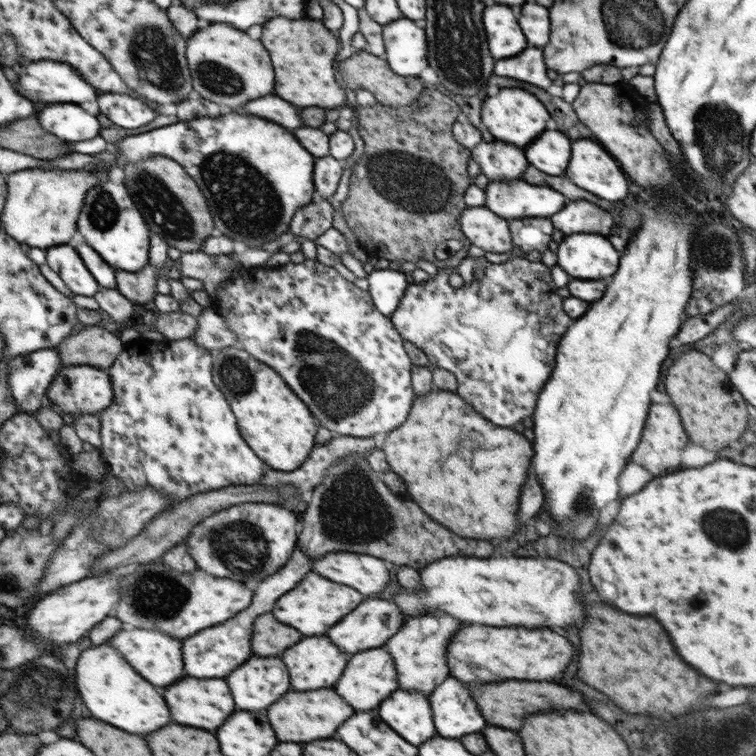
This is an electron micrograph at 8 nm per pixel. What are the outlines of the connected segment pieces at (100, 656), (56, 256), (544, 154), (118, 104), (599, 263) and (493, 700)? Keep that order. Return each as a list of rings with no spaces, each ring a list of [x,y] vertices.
[[[109,644],[84,650],[76,664],[76,686],[90,714],[132,734],[150,734],[170,722],[164,698],[142,676],[120,650]]]
[[[72,243],[57,244],[45,249],[46,264],[62,278],[73,294],[94,296],[98,293],[98,282],[76,252]]]
[[[546,130],[526,148],[526,158],[538,170],[550,176],[560,176],[570,160],[570,144],[570,138],[566,138],[562,132]]]
[[[102,93],[97,100],[102,114],[106,114],[120,128],[128,130],[150,124],[158,113],[134,95]]]
[[[598,234],[566,235],[558,245],[558,265],[569,276],[582,280],[600,280],[612,276],[618,268],[620,254]]]
[[[514,680],[514,682],[479,683],[472,686],[470,696],[476,700],[476,704],[486,720],[486,725],[502,726],[502,728],[510,728],[510,730],[518,730],[522,726],[524,708],[526,708],[526,716],[530,712],[540,712],[540,710],[548,710],[548,708],[558,708],[558,710],[574,708],[580,712],[588,712],[588,706],[580,692],[572,692],[564,686],[550,684],[550,682],[518,682],[518,680]]]

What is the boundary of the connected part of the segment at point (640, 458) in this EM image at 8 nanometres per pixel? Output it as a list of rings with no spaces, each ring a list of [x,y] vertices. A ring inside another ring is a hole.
[[[652,404],[649,410],[648,420],[642,431],[642,438],[638,443],[638,447],[632,454],[632,462],[640,464],[642,468],[646,468],[648,472],[652,472],[654,476],[680,466],[682,462],[682,450],[688,444],[688,436],[680,424],[680,416],[678,410],[672,404]]]

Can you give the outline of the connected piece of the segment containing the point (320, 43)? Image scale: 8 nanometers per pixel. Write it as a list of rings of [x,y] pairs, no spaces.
[[[276,16],[264,24],[262,44],[270,52],[276,70],[274,94],[292,102],[298,108],[318,106],[339,108],[346,104],[346,90],[338,86],[334,74],[334,60],[340,52],[340,38],[323,24],[321,20],[300,18],[290,20]]]

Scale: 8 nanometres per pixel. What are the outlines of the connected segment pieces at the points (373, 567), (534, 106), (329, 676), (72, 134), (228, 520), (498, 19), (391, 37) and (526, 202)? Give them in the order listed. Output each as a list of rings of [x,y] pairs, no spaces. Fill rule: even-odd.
[[[330,552],[324,558],[314,562],[312,568],[316,574],[330,578],[332,582],[346,584],[362,594],[375,595],[382,592],[390,581],[390,574],[384,560],[366,554],[346,554]]]
[[[504,88],[496,96],[486,98],[482,106],[481,122],[492,136],[498,138],[496,141],[502,140],[507,144],[516,144],[520,148],[528,146],[542,130],[546,130],[548,120],[550,120],[550,114],[544,108],[544,104],[534,94],[528,94],[518,88]]]
[[[310,636],[310,638],[302,638],[298,644],[288,648],[282,654],[282,662],[288,666],[290,686],[298,692],[306,692],[306,690],[334,686],[348,662],[348,654],[338,650],[326,636]]]
[[[50,104],[38,114],[38,120],[44,130],[70,144],[93,140],[100,132],[100,122],[76,104]]]
[[[272,503],[232,505],[194,526],[185,539],[189,546],[188,553],[196,561],[197,568],[206,570],[208,574],[214,574],[218,578],[234,578],[240,582],[260,582],[284,566],[296,546],[297,516],[288,510],[290,507]],[[224,546],[232,546],[232,552],[222,552]]]
[[[494,3],[483,11],[483,26],[494,58],[516,56],[526,48],[526,38],[518,23],[517,10]]]
[[[401,17],[383,26],[383,42],[389,68],[402,77],[419,78],[429,66],[425,30]]]
[[[518,178],[490,181],[484,192],[486,207],[508,221],[524,217],[550,218],[566,206],[566,198],[560,192]]]

